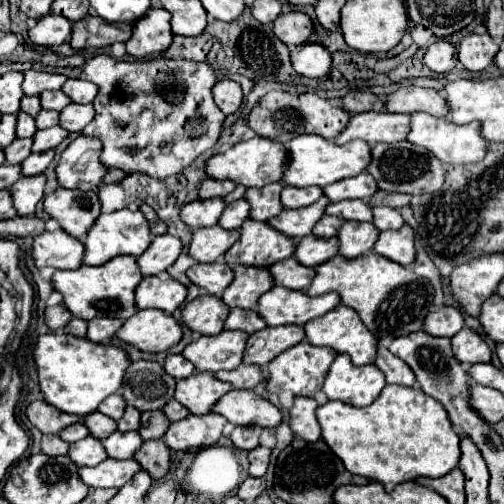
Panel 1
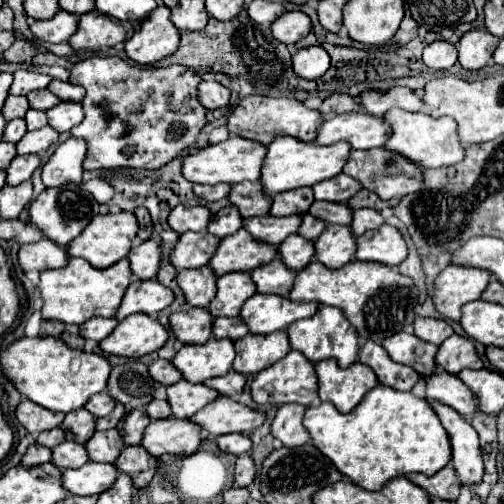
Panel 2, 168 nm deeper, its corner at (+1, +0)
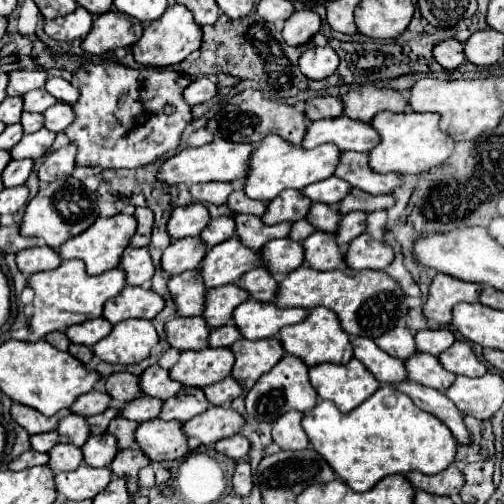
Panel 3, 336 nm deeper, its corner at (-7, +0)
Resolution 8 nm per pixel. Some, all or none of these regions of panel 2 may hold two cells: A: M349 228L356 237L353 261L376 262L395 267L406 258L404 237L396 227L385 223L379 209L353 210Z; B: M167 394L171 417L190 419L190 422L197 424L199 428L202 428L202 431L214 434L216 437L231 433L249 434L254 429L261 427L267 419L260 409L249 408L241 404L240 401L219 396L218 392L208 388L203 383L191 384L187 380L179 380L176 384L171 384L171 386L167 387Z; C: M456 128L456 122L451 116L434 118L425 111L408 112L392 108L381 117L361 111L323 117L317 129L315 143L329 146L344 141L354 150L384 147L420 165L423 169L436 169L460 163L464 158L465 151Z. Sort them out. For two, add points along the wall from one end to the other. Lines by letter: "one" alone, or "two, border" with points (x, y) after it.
A: two, border (385, 223), (378, 227), (367, 229), (356, 237)
B: two, border (218, 394), (213, 400), (188, 418)
C: two, border (380, 119), (383, 119), (390, 129), (390, 133), (383, 146)

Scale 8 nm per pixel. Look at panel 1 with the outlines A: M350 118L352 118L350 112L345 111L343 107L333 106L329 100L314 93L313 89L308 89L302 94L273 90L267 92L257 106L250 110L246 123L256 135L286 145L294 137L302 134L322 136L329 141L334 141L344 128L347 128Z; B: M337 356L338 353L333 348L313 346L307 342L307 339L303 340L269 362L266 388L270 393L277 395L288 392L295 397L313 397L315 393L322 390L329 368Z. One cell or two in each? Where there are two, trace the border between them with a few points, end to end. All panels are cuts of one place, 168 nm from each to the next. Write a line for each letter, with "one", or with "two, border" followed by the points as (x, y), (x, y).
A: one
B: one

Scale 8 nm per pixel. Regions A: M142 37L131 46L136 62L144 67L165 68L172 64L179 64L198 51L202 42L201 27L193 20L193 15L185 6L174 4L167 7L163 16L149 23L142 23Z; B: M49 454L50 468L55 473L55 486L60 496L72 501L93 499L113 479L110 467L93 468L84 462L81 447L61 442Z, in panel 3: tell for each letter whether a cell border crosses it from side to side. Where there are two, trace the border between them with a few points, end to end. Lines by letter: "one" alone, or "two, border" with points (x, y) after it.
A: one
B: two, border (84, 463), (74, 469), (55, 473)

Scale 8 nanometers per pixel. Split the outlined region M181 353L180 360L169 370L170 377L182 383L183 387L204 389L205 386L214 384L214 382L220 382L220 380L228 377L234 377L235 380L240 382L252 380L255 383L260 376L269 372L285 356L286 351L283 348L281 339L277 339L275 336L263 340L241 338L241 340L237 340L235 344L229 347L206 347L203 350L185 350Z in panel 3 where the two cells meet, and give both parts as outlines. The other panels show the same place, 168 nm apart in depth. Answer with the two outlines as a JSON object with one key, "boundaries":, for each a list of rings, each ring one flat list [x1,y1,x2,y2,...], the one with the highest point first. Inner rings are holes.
{"boundaries":[[[276,336,263,340,241,338,229,348,235,357,231,377,240,382,245,380,257,382,260,376,269,372,286,354,281,339,277,339]],[[229,347,185,350,180,360,169,370,170,377,183,387,203,388,231,377,235,357]]]}

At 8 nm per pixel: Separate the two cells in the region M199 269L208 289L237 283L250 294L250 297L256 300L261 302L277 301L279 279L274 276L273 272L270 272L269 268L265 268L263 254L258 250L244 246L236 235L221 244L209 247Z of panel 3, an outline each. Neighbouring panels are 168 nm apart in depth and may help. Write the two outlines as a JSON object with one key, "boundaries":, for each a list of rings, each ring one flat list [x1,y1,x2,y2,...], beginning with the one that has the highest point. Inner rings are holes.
{"boundaries":[[[234,235,221,244,209,247,199,269,210,289,237,283,246,272,258,267,265,267,263,254,244,246]],[[258,267,249,270,237,282,244,291,250,294,250,297,261,302,275,302,278,297,279,279,270,272,269,268]]]}

